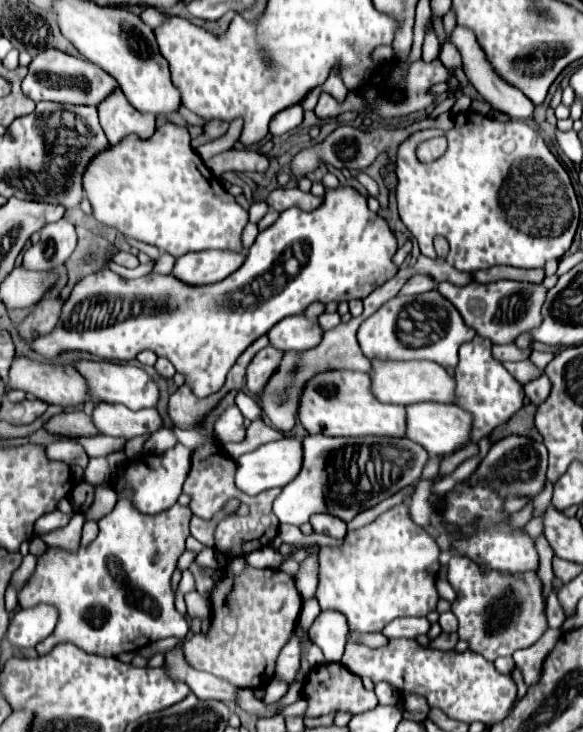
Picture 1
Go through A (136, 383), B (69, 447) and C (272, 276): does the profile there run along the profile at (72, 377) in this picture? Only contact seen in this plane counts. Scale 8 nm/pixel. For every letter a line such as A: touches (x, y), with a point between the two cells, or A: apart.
A: touches (84, 380)
B: apart
C: touches (47, 360)

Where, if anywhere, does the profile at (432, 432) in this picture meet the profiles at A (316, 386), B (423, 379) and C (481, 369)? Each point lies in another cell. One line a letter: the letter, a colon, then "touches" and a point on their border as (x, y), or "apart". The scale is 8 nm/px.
A: touches (406, 421)
B: touches (431, 401)
C: touches (470, 416)

